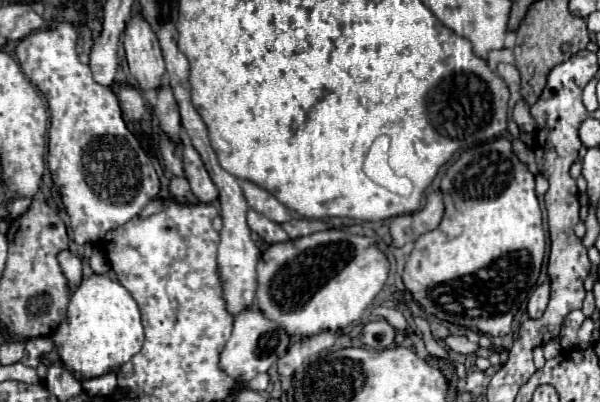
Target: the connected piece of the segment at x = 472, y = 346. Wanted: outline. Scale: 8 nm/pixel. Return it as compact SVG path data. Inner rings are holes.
M448 335L448 337L444 339L444 343L446 343L452 351L458 351L458 353L464 353L464 355L468 355L468 353L472 353L472 351L478 349L478 345L476 345L476 343L470 343L464 335Z

